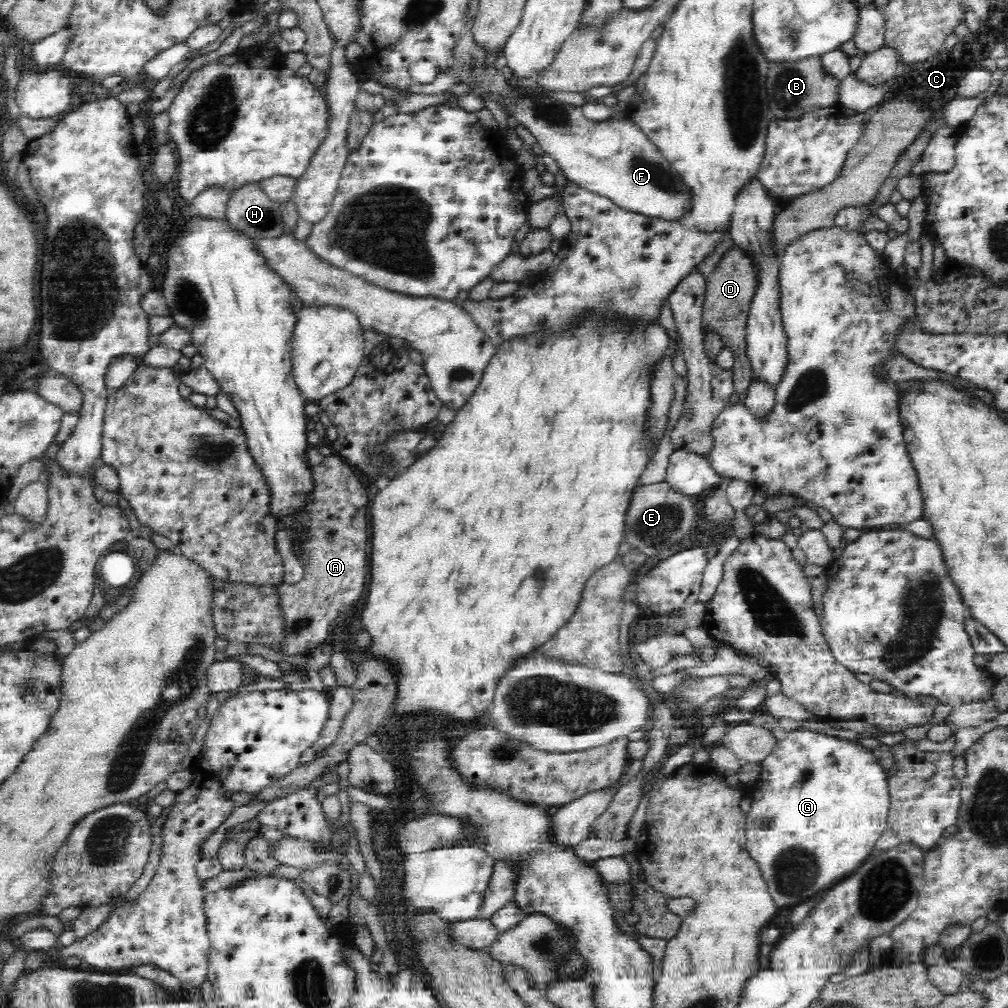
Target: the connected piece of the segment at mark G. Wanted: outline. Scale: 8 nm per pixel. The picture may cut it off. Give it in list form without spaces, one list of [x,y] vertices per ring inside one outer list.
[[[800,727],[788,732],[784,740],[777,742],[772,753],[759,762],[761,770],[758,780],[756,780],[756,788],[751,798],[751,809],[747,813],[745,833],[746,833],[746,850],[750,856],[758,863],[762,878],[767,882],[773,901],[782,909],[793,908],[804,904],[810,900],[812,896],[816,896],[822,890],[830,890],[832,886],[840,884],[842,880],[846,880],[857,868],[860,868],[866,858],[874,853],[875,844],[878,838],[882,836],[886,830],[888,822],[888,810],[890,808],[890,797],[887,778],[884,771],[879,767],[872,754],[864,749],[860,744],[849,740],[839,739],[838,737],[828,736],[808,728]]]

